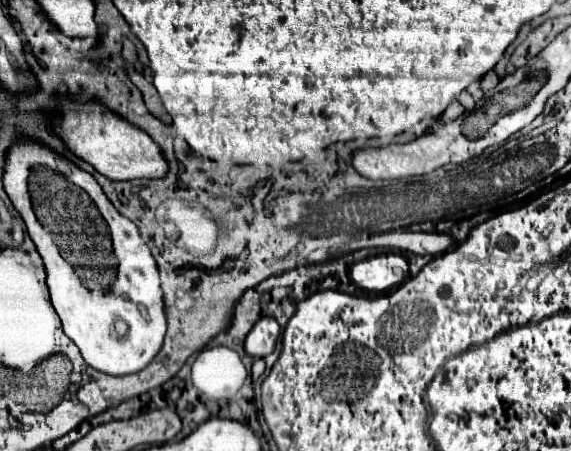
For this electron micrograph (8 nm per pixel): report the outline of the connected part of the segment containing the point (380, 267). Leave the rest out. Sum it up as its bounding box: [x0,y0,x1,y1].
[350,253,408,293]

